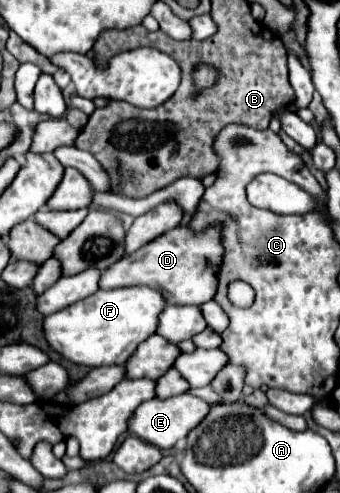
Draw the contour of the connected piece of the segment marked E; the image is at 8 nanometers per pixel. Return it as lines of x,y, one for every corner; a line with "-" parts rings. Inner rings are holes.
182,393
176,397
168,397
168,399
150,399
146,403
142,403
134,417
130,419
130,433
134,433
136,437
144,439
146,443
152,443
160,449
172,449
180,439
184,439
206,415
210,413
210,405
206,401
202,401
196,395
190,393

